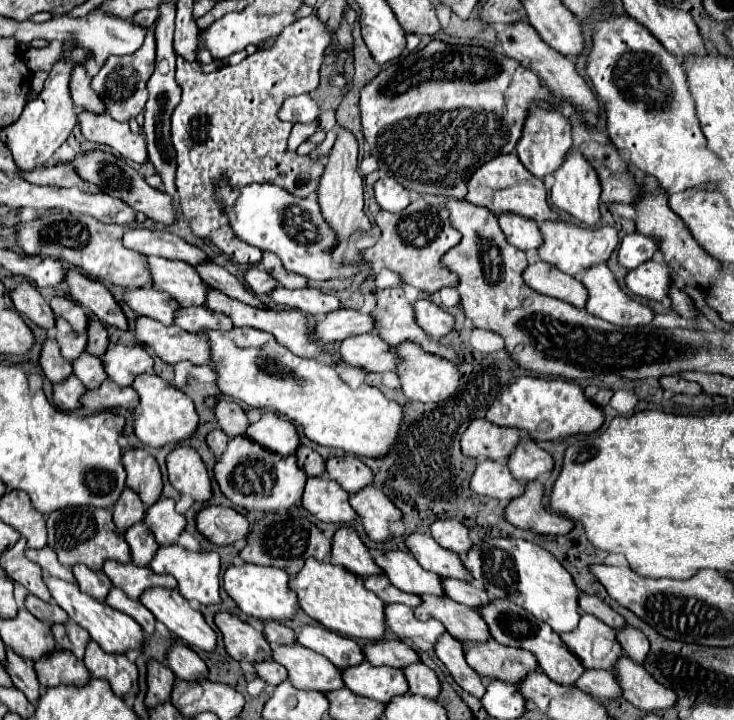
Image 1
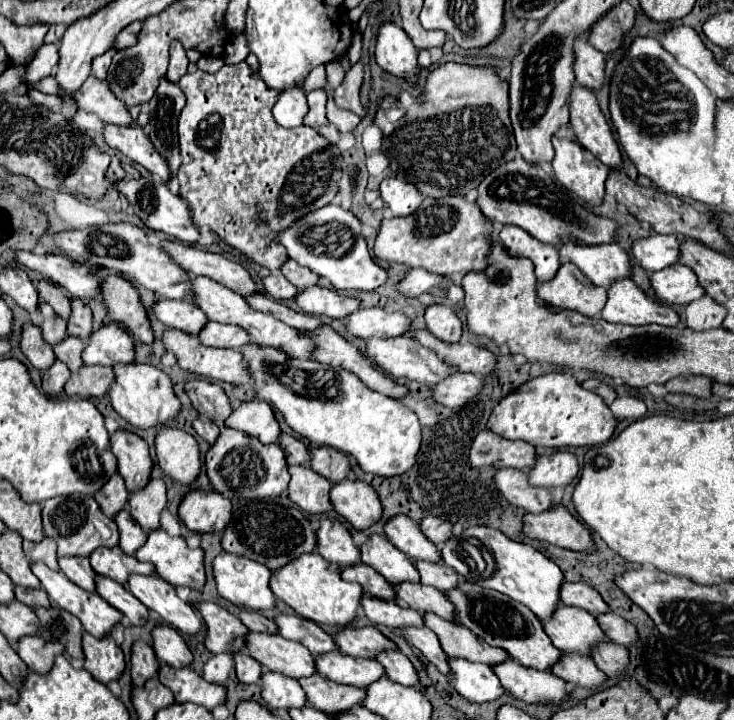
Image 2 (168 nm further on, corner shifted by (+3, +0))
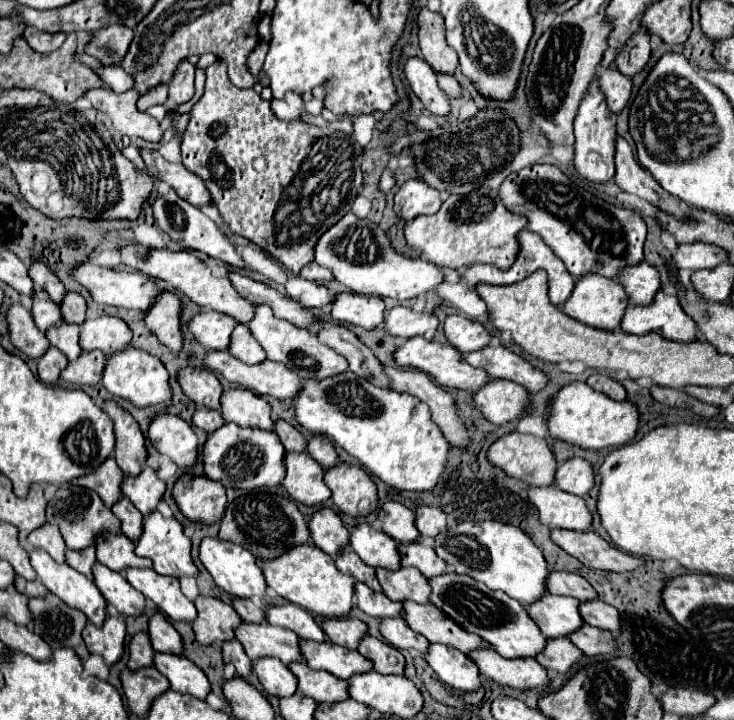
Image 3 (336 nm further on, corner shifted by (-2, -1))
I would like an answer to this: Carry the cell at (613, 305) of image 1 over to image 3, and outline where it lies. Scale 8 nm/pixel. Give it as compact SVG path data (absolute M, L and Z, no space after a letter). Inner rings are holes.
M658 293L656 301L648 307L630 305L622 319L622 329L632 335L658 333L668 341L692 343L698 339L696 323L680 307L678 297Z

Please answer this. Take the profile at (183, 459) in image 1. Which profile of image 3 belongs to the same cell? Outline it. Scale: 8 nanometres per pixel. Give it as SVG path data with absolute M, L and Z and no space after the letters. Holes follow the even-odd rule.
M160 413L150 421L148 437L152 445L162 455L170 455L178 467L194 465L198 457L198 439L184 419L170 413Z

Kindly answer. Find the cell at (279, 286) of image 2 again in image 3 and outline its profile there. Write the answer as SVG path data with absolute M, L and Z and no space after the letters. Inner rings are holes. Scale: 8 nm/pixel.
M294 275L288 285L286 285L286 293L298 301L300 305L308 307L308 309L318 309L324 305L330 305L336 297L336 293L332 293L330 289L326 289L322 283L318 281L308 281L302 279L298 275Z

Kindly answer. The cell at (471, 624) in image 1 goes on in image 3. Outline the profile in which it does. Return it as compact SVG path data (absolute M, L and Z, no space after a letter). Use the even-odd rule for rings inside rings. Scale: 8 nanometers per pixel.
M400 567L398 571L386 571L376 569L378 581L384 589L384 593L392 601L416 601L416 603L428 603L430 585L428 579L412 567Z

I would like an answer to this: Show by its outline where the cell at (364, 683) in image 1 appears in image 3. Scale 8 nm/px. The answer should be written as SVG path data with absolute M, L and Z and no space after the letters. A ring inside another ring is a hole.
M302 639L300 651L304 653L304 661L308 667L328 671L340 679L350 679L356 673L372 671L372 663L366 657L362 657L358 651L344 649L330 641L320 645L320 643Z

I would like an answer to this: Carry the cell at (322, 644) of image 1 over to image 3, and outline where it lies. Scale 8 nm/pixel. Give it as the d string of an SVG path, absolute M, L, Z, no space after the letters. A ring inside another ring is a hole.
M284 603L284 605L270 605L266 607L266 621L272 625L280 625L286 629L292 629L298 637L302 639L310 639L310 641L326 641L324 631L320 629L320 625L312 619L312 615L292 603Z

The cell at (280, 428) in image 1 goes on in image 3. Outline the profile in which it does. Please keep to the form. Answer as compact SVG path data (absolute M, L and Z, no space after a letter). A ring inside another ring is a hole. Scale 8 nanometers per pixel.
M226 389L222 393L222 407L220 413L224 421L238 423L242 427L256 427L256 429L274 429L274 421L270 417L270 405L252 393L250 389Z

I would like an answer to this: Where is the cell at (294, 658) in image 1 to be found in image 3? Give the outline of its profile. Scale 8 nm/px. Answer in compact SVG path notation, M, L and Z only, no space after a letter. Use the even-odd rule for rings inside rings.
M240 623L234 631L236 639L242 643L246 655L256 661L260 657L278 657L282 663L304 661L300 653L300 637L284 627L274 627L270 623Z

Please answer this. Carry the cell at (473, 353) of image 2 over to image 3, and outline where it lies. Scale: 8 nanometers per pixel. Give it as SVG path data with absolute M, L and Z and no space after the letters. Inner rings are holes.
M498 345L498 347L484 347L476 353L464 355L468 363L474 367L484 369L494 379L508 379L514 383L524 385L526 389L538 393L548 385L548 375L542 369L532 367L528 361L524 361L520 355L512 353L510 349Z

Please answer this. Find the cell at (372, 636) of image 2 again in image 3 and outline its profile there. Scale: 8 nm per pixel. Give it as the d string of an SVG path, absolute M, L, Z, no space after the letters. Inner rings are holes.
M340 617L340 619L324 619L320 625L328 637L328 641L342 645L346 649L356 649L360 639L366 635L366 623L352 617Z

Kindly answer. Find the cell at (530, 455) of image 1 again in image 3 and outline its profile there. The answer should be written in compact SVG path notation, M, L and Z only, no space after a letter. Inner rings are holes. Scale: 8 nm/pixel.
M568 459L562 467L556 471L554 485L562 491L568 491L572 495L584 497L594 487L594 471L592 465L586 459Z

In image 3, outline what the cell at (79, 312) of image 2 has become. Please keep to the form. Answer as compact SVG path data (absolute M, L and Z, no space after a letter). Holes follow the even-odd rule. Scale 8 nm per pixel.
M66 293L62 303L60 303L60 315L66 323L76 323L82 325L86 319L86 301L80 293Z

